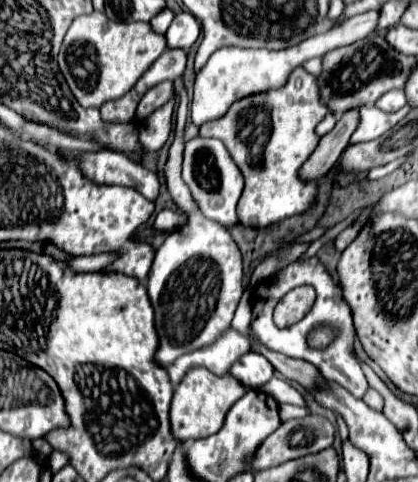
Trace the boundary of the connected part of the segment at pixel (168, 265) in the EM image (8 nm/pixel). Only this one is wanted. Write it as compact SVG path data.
M179 94L181 104L175 120L175 140L169 148L165 162L165 184L171 200L187 214L187 222L167 236L161 248L157 248L155 262L151 266L151 278L147 282L149 298L155 310L155 328L159 334L157 362L169 366L181 354L205 348L213 344L221 334L231 328L235 308L243 294L243 258L225 226L203 216L195 204L191 190L181 180L183 162L183 134L187 122L187 96Z

